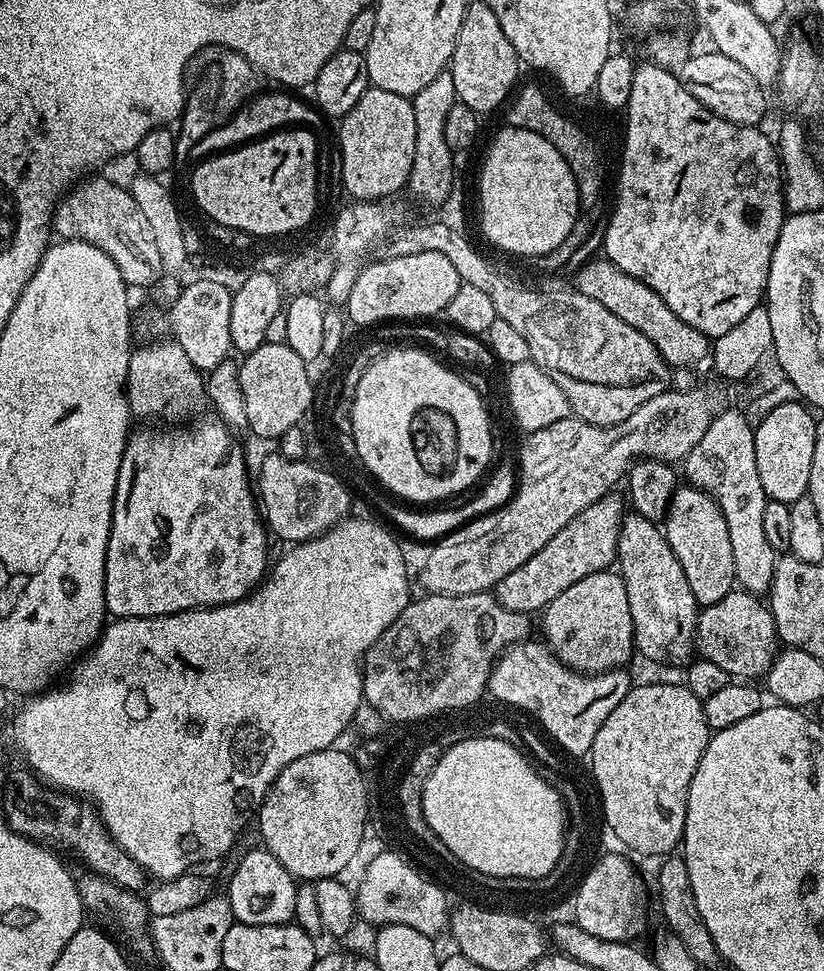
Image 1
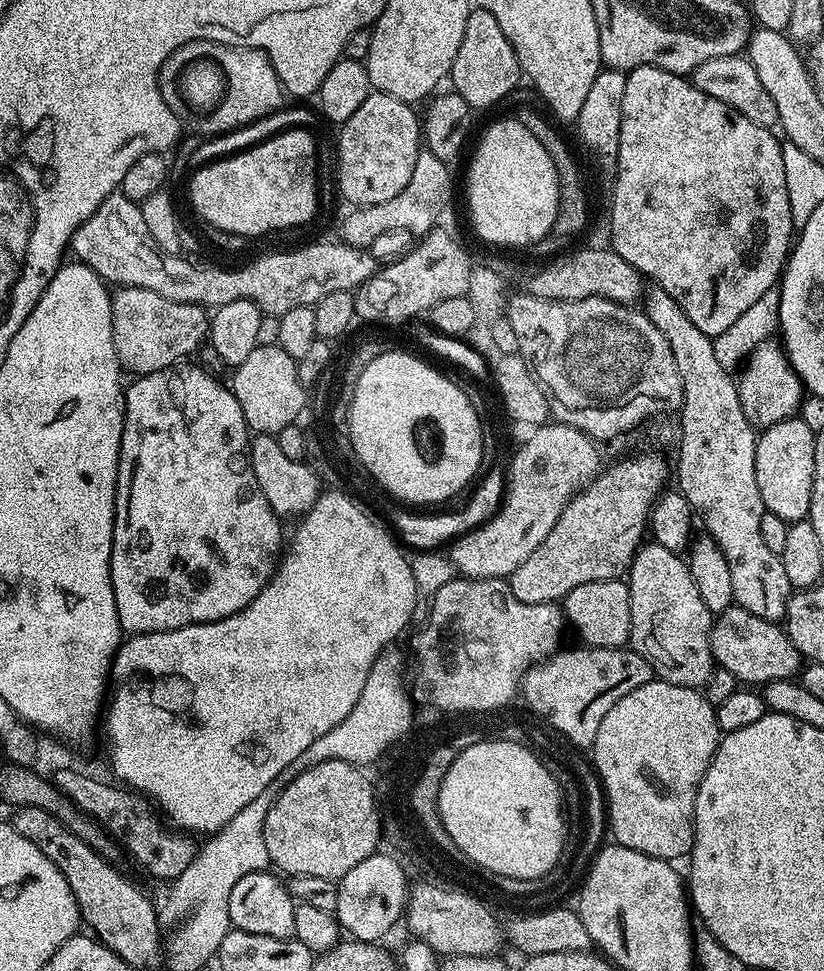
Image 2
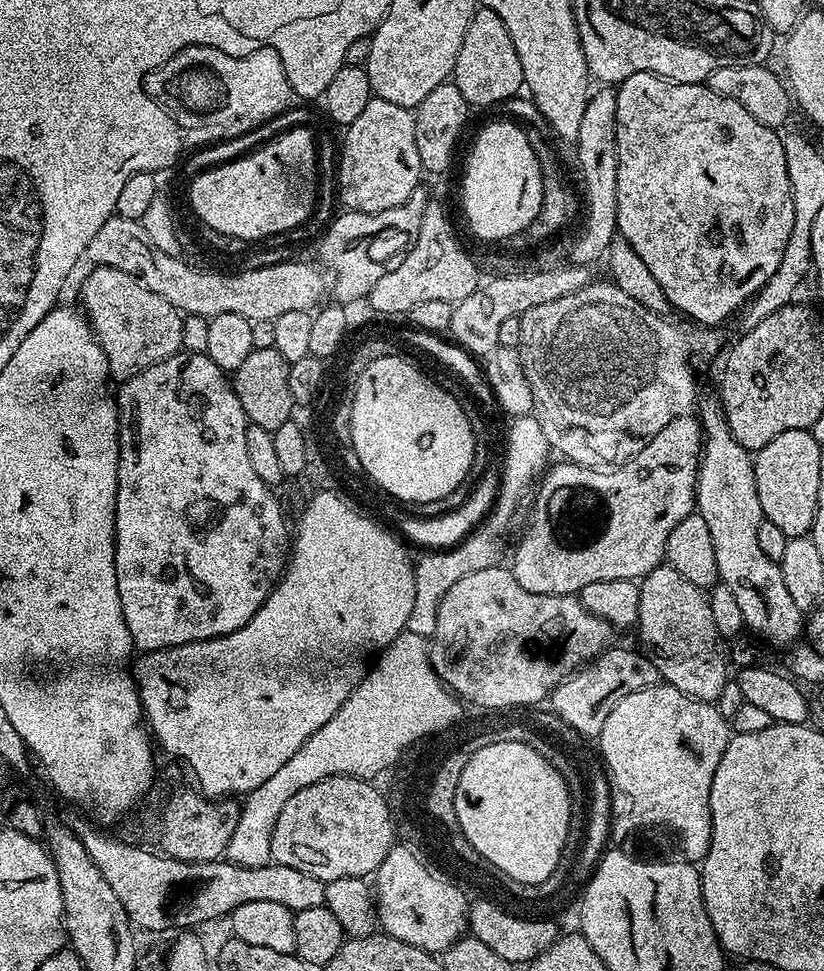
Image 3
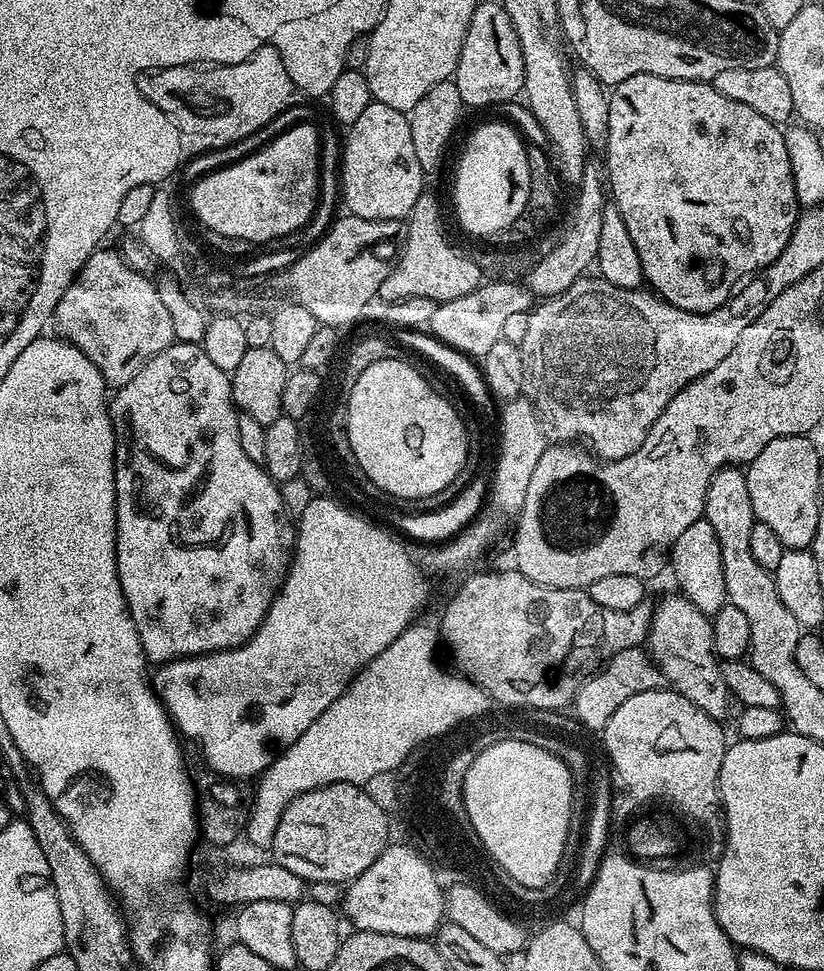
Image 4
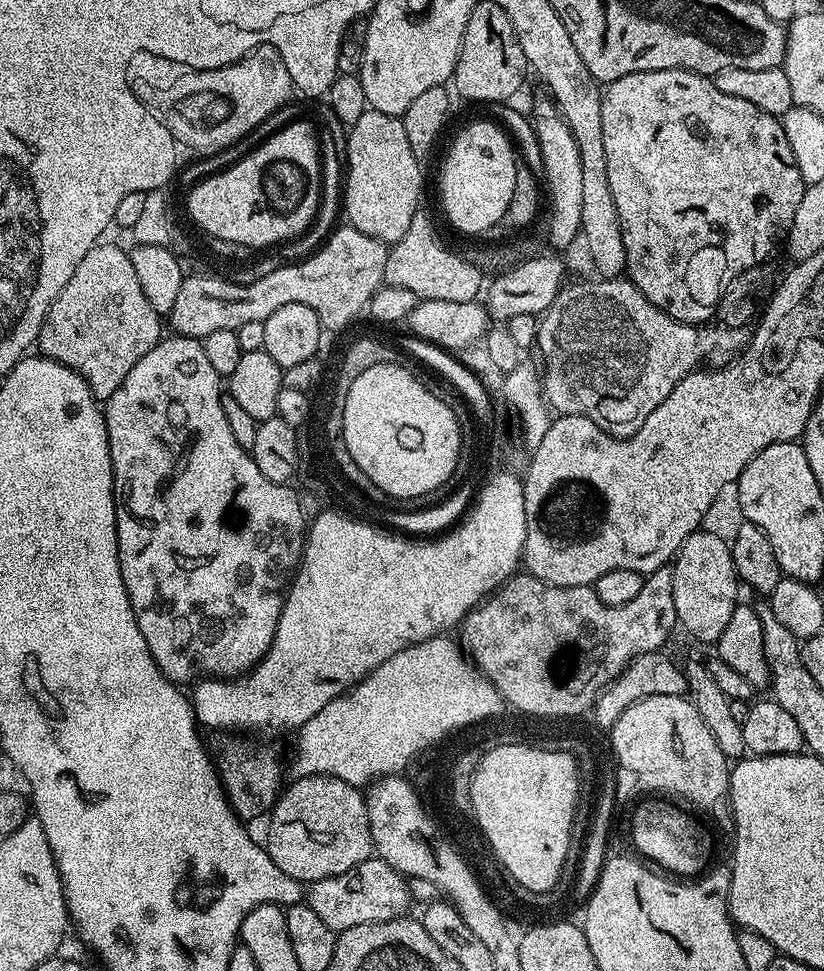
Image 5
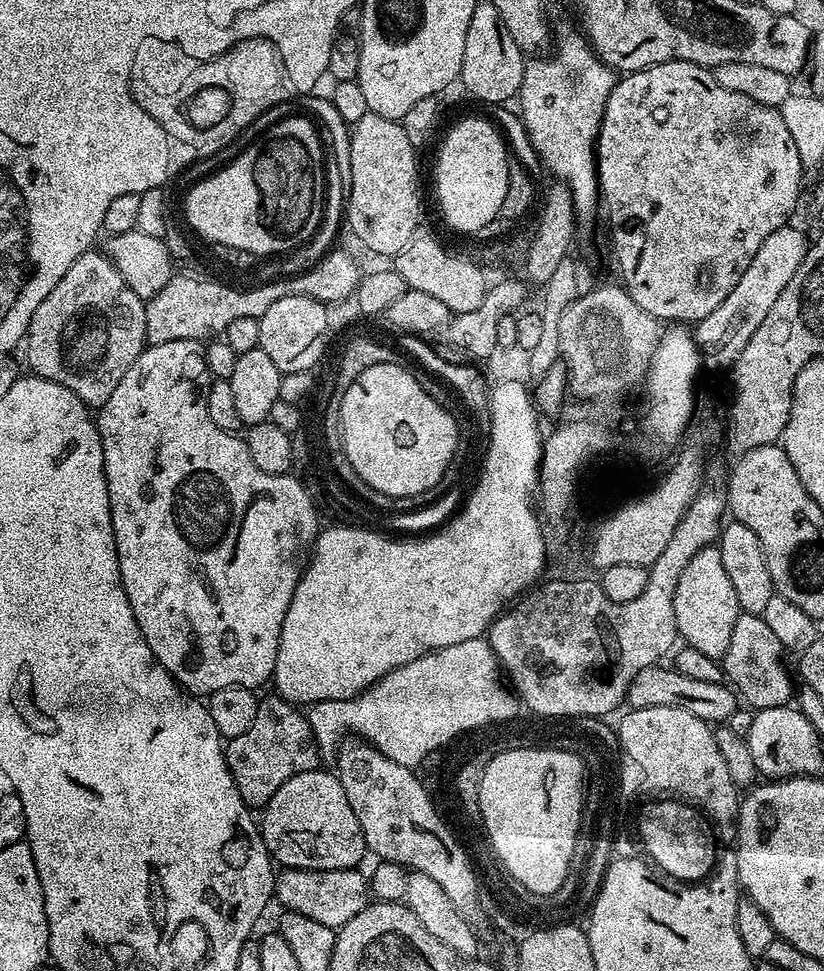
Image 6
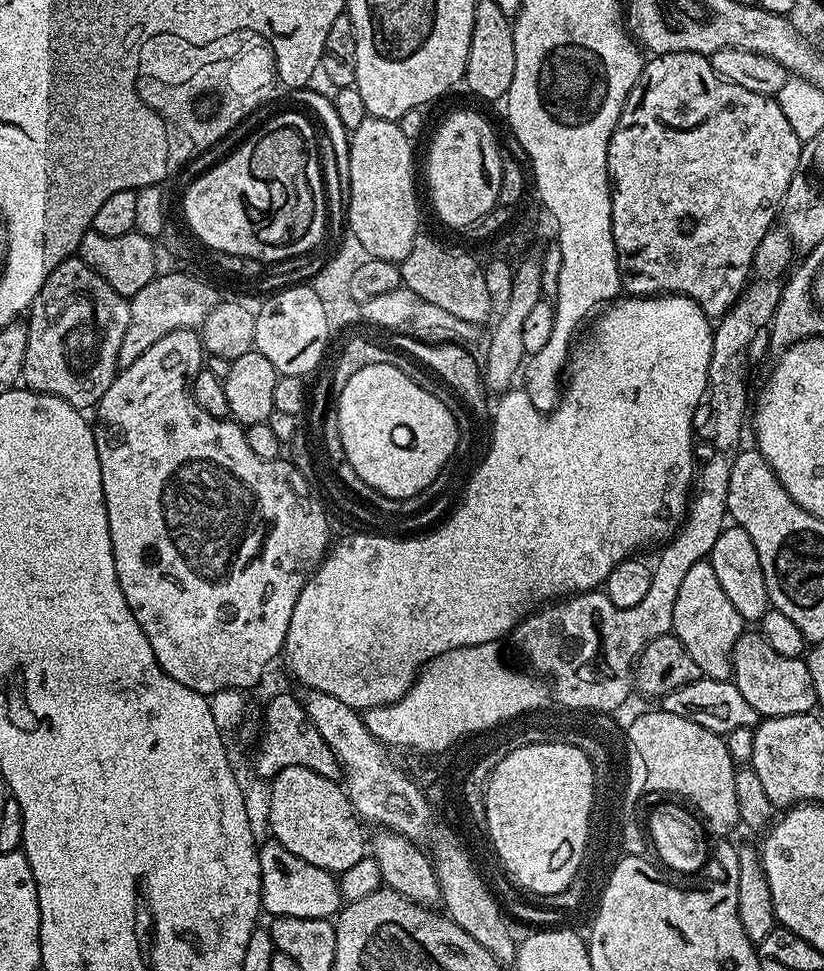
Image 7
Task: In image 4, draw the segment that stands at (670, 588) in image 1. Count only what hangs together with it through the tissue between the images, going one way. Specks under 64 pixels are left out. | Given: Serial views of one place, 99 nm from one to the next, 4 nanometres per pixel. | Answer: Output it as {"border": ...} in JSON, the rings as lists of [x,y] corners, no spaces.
{"border":[[[682,594],[664,596],[655,601],[652,609],[652,626],[646,641],[647,651],[660,667],[665,681],[680,695],[686,697],[694,706],[701,708],[714,719],[723,721],[728,716],[730,693],[726,678],[722,678],[722,663],[716,654],[712,622],[694,602]]]}

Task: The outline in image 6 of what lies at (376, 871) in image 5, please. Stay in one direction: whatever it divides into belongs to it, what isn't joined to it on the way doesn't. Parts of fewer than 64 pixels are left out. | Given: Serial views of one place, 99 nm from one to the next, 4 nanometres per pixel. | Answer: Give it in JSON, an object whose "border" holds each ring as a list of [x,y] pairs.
{"border":[[[284,868],[276,877],[274,896],[278,904],[280,900],[281,909],[306,914],[306,918],[314,918],[314,922],[322,922],[322,926],[338,930],[369,904],[370,880],[356,868],[321,872],[305,868]]]}

